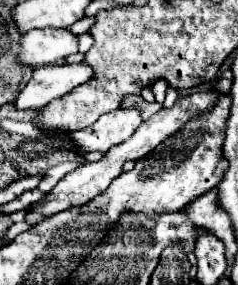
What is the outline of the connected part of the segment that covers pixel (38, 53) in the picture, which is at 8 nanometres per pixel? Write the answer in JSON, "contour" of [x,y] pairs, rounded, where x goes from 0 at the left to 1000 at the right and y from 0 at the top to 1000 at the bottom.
{"contour":[[[126,105],[92,119],[67,218],[118,239],[168,239],[193,225],[261,218],[311,182],[328,182],[328,140],[286,105]]]}

